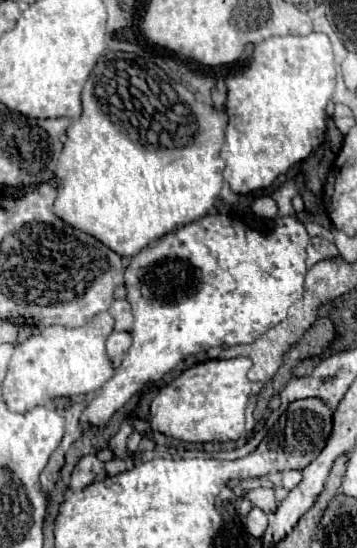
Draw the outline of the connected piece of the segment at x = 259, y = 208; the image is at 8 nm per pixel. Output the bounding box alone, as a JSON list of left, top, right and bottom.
[251,196,277,218]

